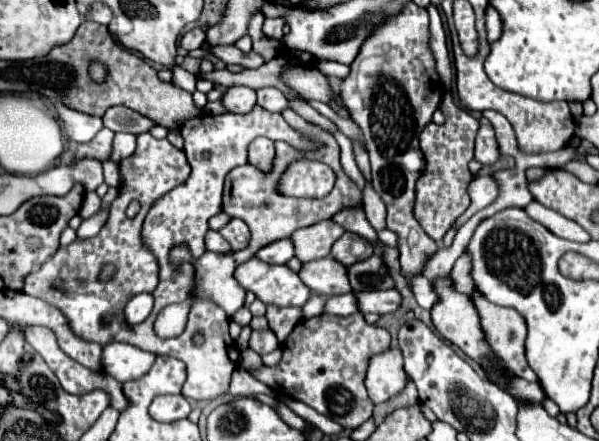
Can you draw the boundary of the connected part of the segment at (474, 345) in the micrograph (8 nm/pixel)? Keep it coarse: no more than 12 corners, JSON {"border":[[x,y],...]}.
{"border":[[449,276],[433,280],[437,332],[487,370],[491,382],[511,378],[481,328],[471,296]]}

